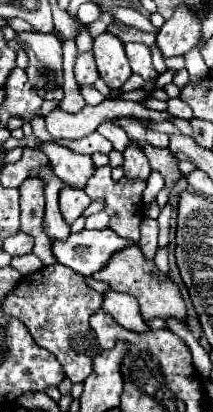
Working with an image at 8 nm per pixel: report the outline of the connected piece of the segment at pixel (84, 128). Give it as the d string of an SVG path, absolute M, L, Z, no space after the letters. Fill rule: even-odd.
M104 99L100 105L90 107L86 105L78 113L66 113L62 109L54 109L46 117L46 131L58 139L80 139L96 131L100 123L106 123L114 117L142 117L142 119L154 119L156 111L142 109L142 103L126 101L126 99Z

